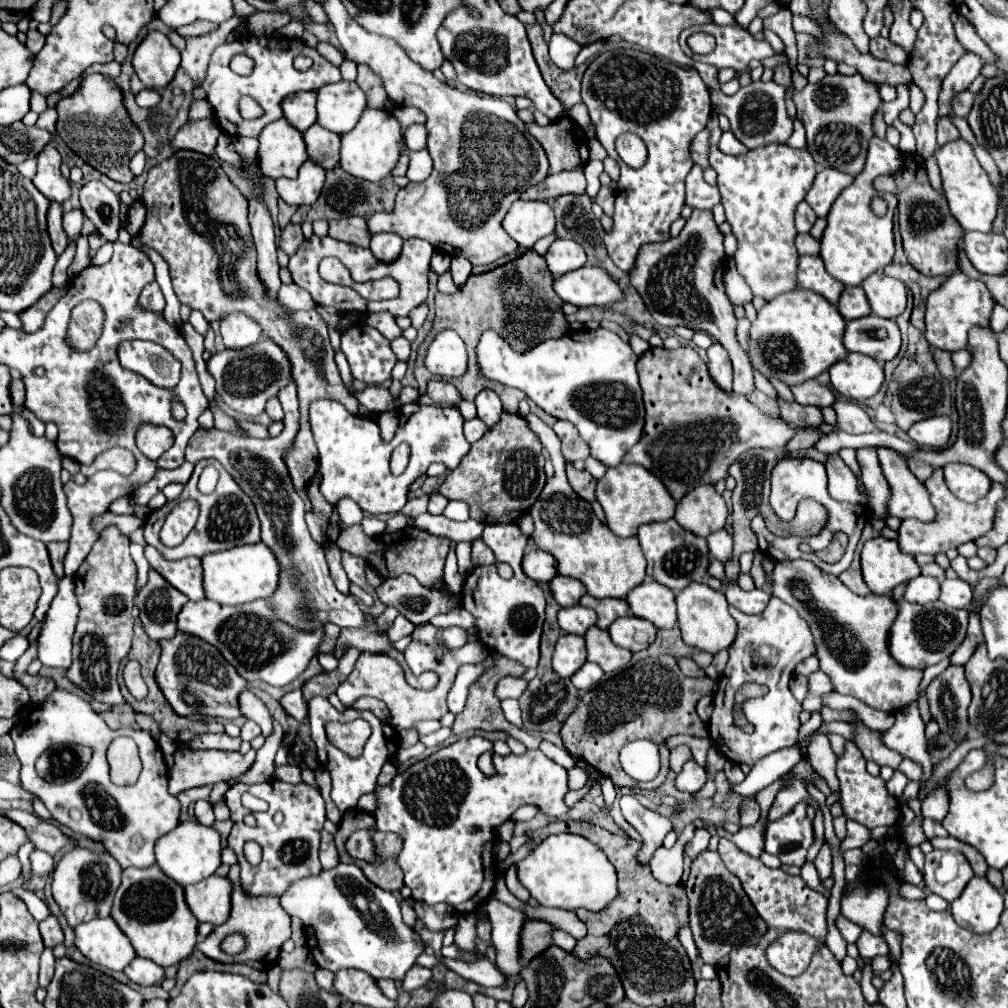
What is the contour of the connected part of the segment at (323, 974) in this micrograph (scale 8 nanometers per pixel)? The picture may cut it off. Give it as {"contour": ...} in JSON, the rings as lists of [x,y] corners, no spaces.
{"contour":[[[319,968],[317,972],[315,972],[315,980],[317,980],[317,984],[321,986],[321,988],[325,988],[325,990],[329,990],[329,992],[333,992],[333,972],[327,972],[327,970],[323,970],[323,968]]]}

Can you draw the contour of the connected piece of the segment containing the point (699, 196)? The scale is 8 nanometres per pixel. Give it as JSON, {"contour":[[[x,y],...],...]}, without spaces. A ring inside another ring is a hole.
{"contour":[[[695,164],[687,176],[687,194],[685,194],[685,204],[691,208],[699,210],[711,210],[715,204],[721,202],[719,190],[715,186],[709,186],[703,176],[703,168]]]}

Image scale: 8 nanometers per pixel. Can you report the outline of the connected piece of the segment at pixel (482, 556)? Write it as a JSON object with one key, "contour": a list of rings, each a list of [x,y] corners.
{"contour":[[[481,537],[472,541],[471,557],[476,566],[496,562],[493,552],[486,546]]]}

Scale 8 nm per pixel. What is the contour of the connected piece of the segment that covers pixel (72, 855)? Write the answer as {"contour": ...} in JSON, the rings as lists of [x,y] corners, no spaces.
{"contour":[[[73,848],[63,856],[53,872],[53,898],[65,914],[69,926],[79,926],[93,918],[105,918],[111,912],[113,896],[121,884],[123,868],[109,852],[93,852],[89,848]]]}

